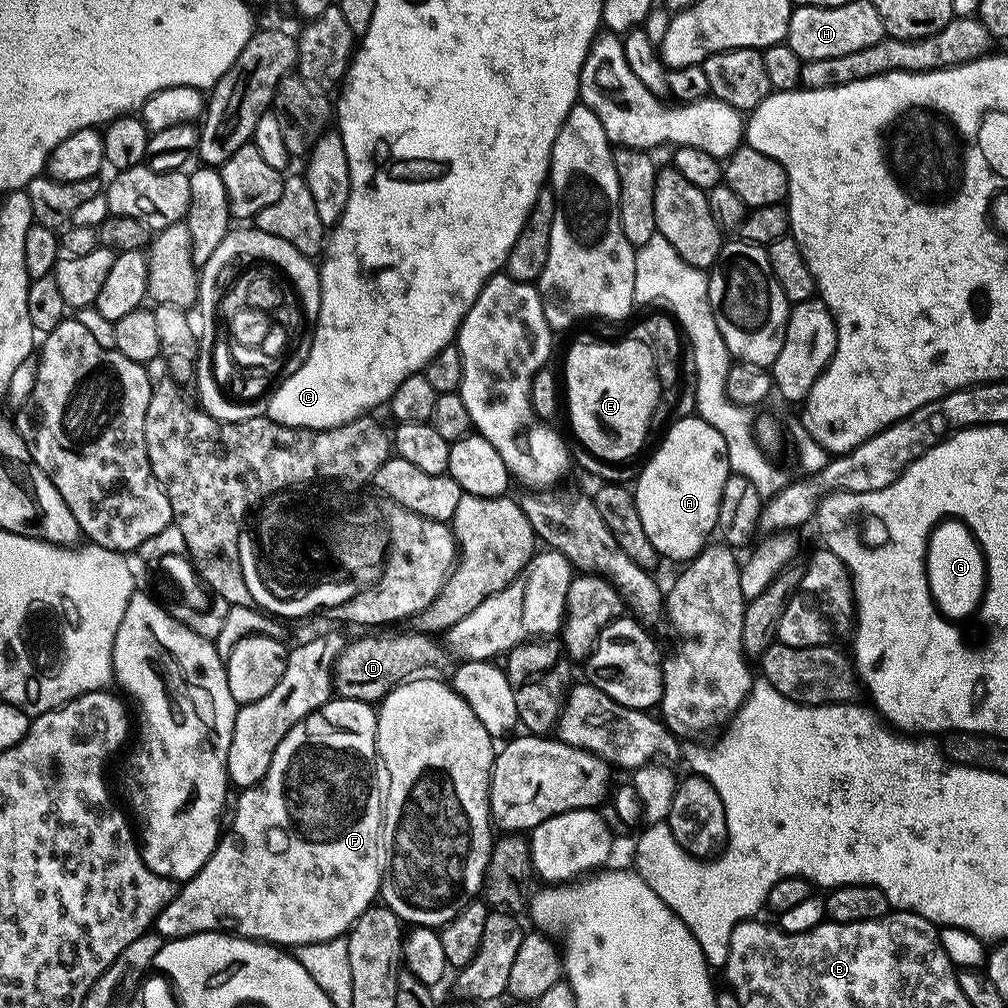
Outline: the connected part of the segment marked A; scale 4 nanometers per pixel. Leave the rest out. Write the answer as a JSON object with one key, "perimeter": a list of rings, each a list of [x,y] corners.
{"perimeter":[[[689,414],[681,420],[673,419],[655,448],[656,453],[634,483],[638,514],[661,558],[687,562],[708,547],[717,531],[722,486],[726,486],[730,474],[726,438],[701,416]]]}

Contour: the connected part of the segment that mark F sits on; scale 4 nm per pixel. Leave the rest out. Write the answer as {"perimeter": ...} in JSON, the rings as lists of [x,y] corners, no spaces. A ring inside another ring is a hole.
{"perimeter":[[[333,698],[327,700],[318,712],[312,712],[289,730],[286,738],[278,742],[278,750],[274,750],[274,758],[270,762],[270,770],[266,770],[259,785],[240,792],[236,816],[230,820],[230,826],[236,831],[232,848],[227,848],[227,843],[224,842],[217,844],[216,851],[210,854],[202,870],[198,870],[196,876],[183,881],[179,885],[176,897],[158,914],[154,928],[165,941],[181,940],[183,936],[197,936],[200,932],[223,930],[228,934],[247,936],[253,940],[262,940],[277,946],[317,944],[332,940],[336,936],[344,936],[355,924],[357,918],[377,903],[380,885],[384,883],[386,875],[386,833],[384,831],[386,777],[376,749],[376,713],[377,709],[369,701]]]}

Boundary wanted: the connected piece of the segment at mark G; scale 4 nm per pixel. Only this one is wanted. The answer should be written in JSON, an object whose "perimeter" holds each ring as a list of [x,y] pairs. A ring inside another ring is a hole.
{"perimeter":[[[944,516],[944,524],[936,524],[936,528],[928,528],[928,540],[924,540],[924,576],[928,576],[928,584],[932,584],[932,576],[936,576],[936,588],[928,588],[928,604],[936,604],[936,616],[944,620],[944,624],[956,624],[956,632],[968,632],[968,644],[972,644],[972,636],[976,636],[976,620],[980,620],[980,612],[984,612],[984,600],[988,600],[988,584],[992,584],[992,564],[988,564],[988,548],[984,548],[984,540],[976,536],[976,528],[968,524],[968,520],[956,520],[956,516]]]}

